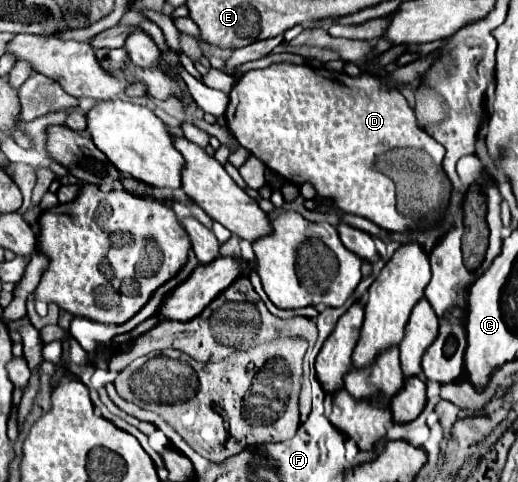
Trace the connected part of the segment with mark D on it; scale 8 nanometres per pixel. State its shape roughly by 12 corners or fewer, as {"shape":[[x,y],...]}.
{"shape":[[250,70],[230,92],[240,146],[390,232],[378,158],[444,146],[372,74]]}

